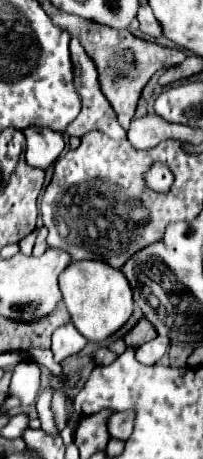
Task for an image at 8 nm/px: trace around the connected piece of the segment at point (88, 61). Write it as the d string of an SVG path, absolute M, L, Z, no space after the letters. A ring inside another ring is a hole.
M71 37L69 49L71 49L71 63L73 63L73 71L75 71L75 85L77 85L75 91L77 91L79 97L81 97L81 113L79 113L79 117L77 117L75 121L71 121L71 123L67 125L65 131L67 131L69 135L75 135L75 137L83 137L83 135L89 133L89 131L101 131L101 133L105 133L105 135L109 135L109 137L113 137L113 139L125 139L125 137L127 137L127 131L119 125L119 121L117 121L117 117L115 117L115 111L111 109L109 101L105 99L105 95L103 95L101 89L99 89L97 69L95 69L93 59L85 53L85 49L81 47L81 43L79 43L77 37Z

